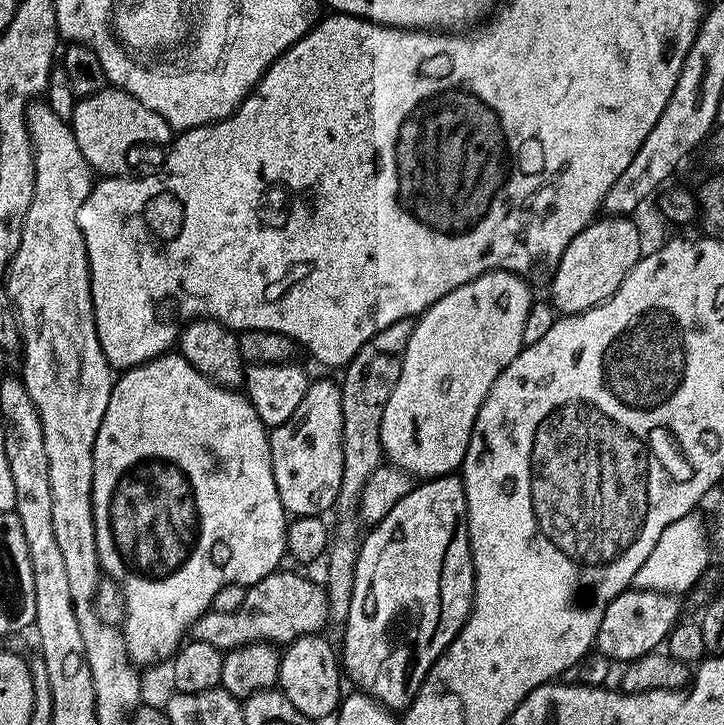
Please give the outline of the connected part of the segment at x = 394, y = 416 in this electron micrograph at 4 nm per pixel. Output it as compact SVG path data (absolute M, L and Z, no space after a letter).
M499 270L485 272L477 280L471 280L462 286L458 286L458 290L454 290L443 296L438 302L434 302L427 312L423 313L422 318L415 321L412 335L408 337L408 343L404 345L402 359L400 360L400 377L386 402L380 423L380 444L384 448L385 457L396 467L404 469L405 472L411 472L413 477L434 480L437 476L455 473L463 465L464 455L468 453L468 443L472 437L472 427L476 421L476 415L490 390L490 386L494 386L494 382L502 374L502 370L506 366L510 366L510 362L514 362L514 358L519 354L521 348L525 347L522 330L528 312L534 303L534 297L532 297L531 290L528 289L528 283L529 281L525 277L517 276L515 272L501 272Z

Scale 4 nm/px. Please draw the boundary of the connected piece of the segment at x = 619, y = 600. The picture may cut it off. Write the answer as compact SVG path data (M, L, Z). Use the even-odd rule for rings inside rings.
M625 590L619 592L604 609L600 620L600 629L596 632L594 648L604 658L616 662L634 661L647 652L655 652L667 641L672 629L676 627L680 616L680 604L672 592L642 592Z

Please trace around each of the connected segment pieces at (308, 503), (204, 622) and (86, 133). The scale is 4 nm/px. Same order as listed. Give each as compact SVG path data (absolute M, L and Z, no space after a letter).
M328 380L309 383L306 398L282 426L268 434L274 482L285 513L293 517L331 513L336 506L344 470L344 414L341 385Z
M277 570L248 588L246 598L238 610L217 612L209 610L196 619L190 629L191 639L210 642L219 652L225 653L244 644L267 642L287 646L303 636L314 636L328 619L328 594L323 583L307 580L296 572Z
M111 86L93 96L77 99L70 123L78 150L82 150L89 166L105 177L125 175L129 171L128 155L139 144L168 146L174 139L174 129L154 114L154 110L142 106L130 93Z

